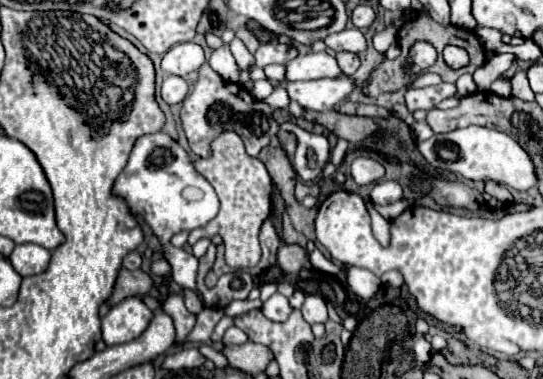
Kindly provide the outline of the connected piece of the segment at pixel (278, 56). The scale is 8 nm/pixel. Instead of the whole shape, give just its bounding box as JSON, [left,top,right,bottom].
[253,38,297,68]

